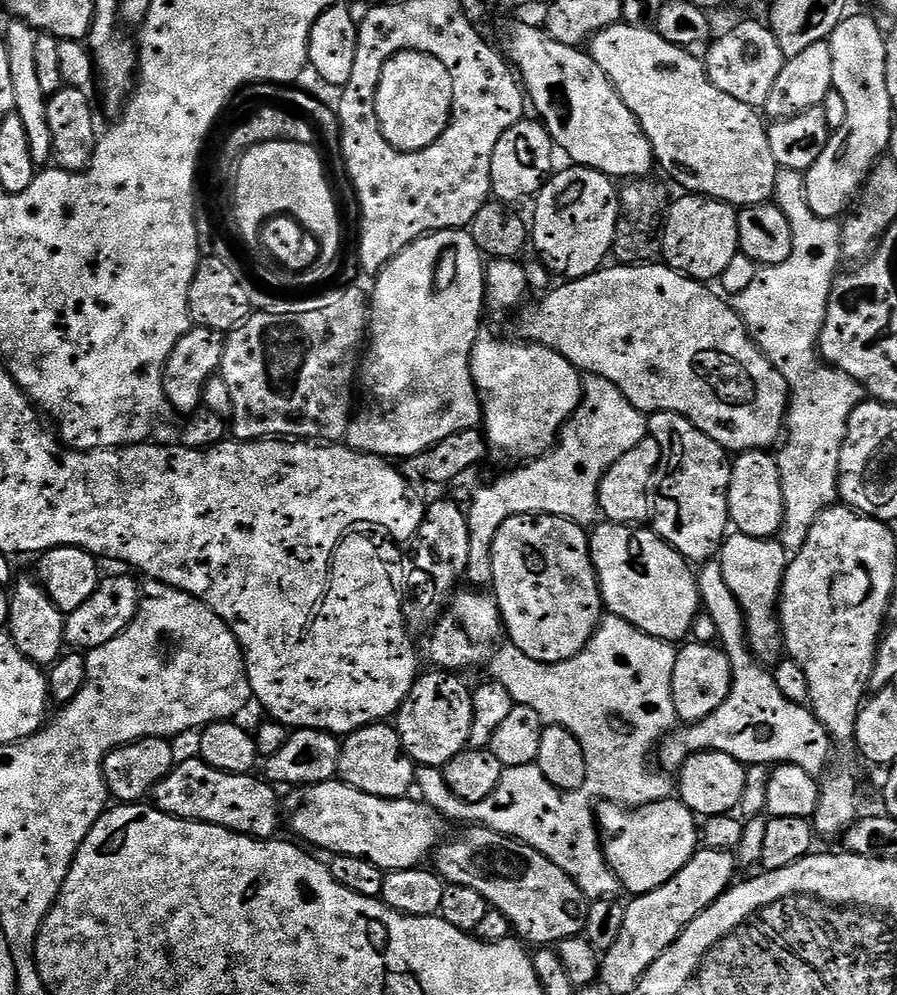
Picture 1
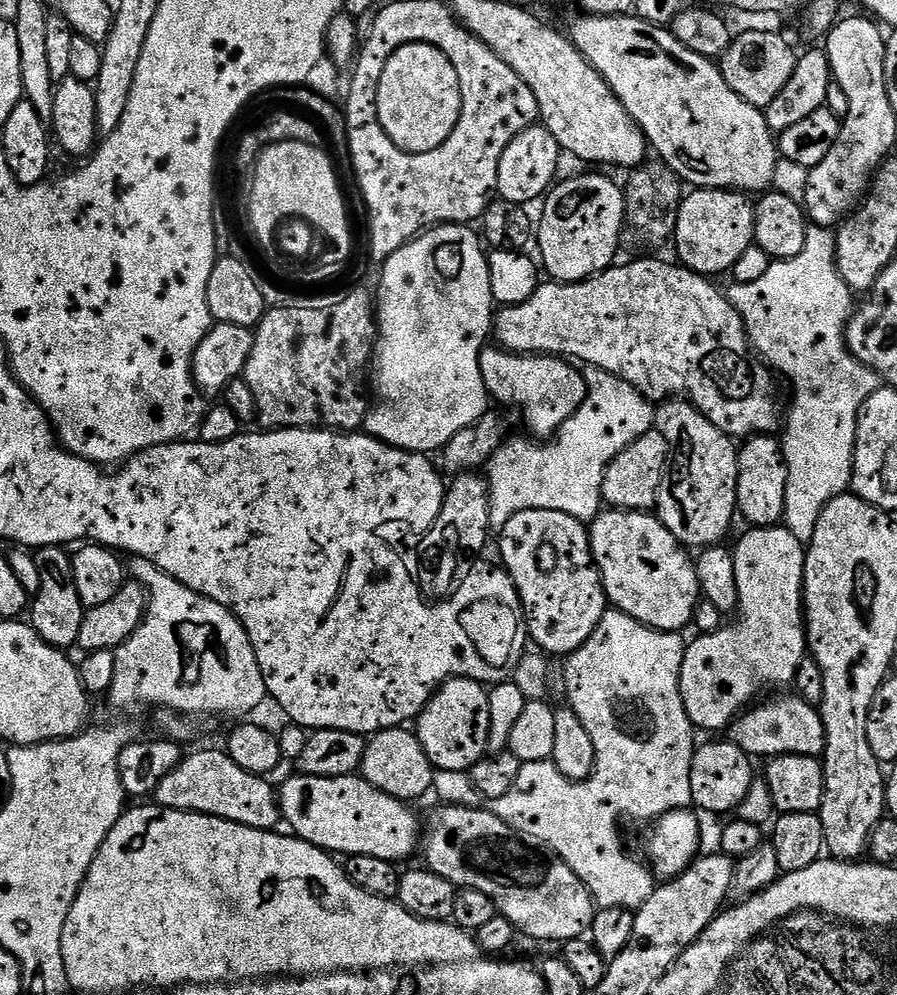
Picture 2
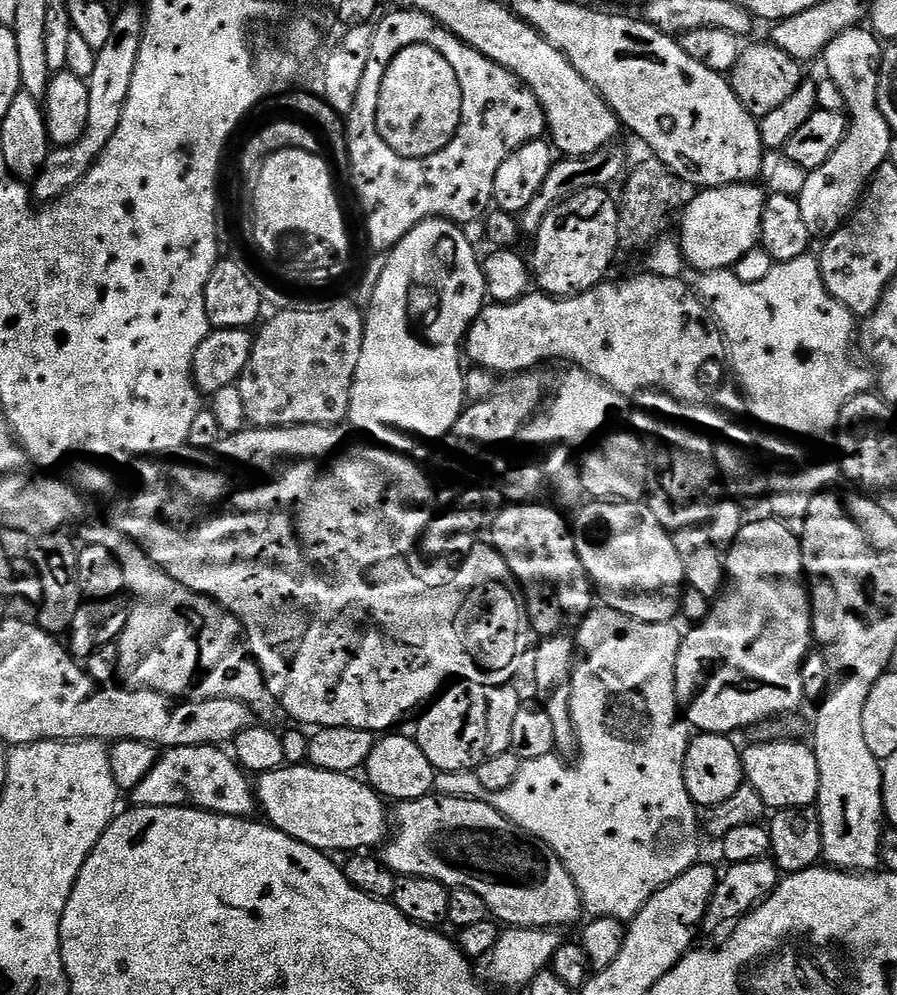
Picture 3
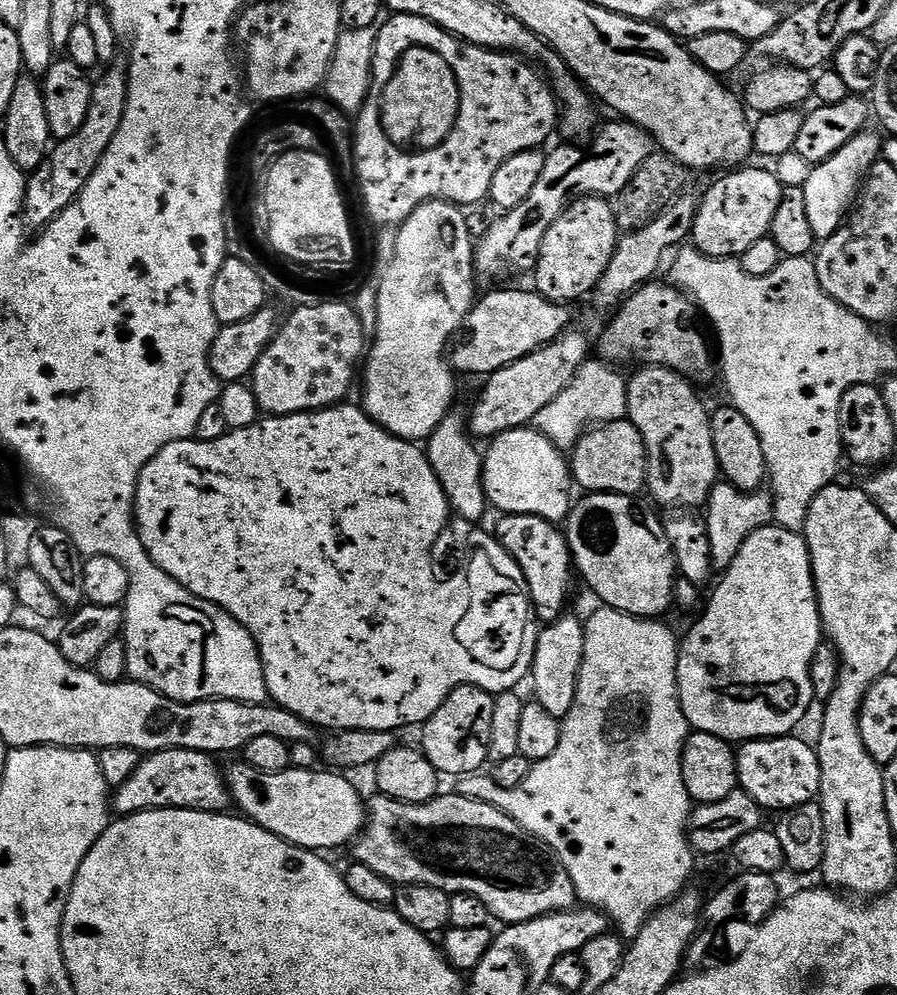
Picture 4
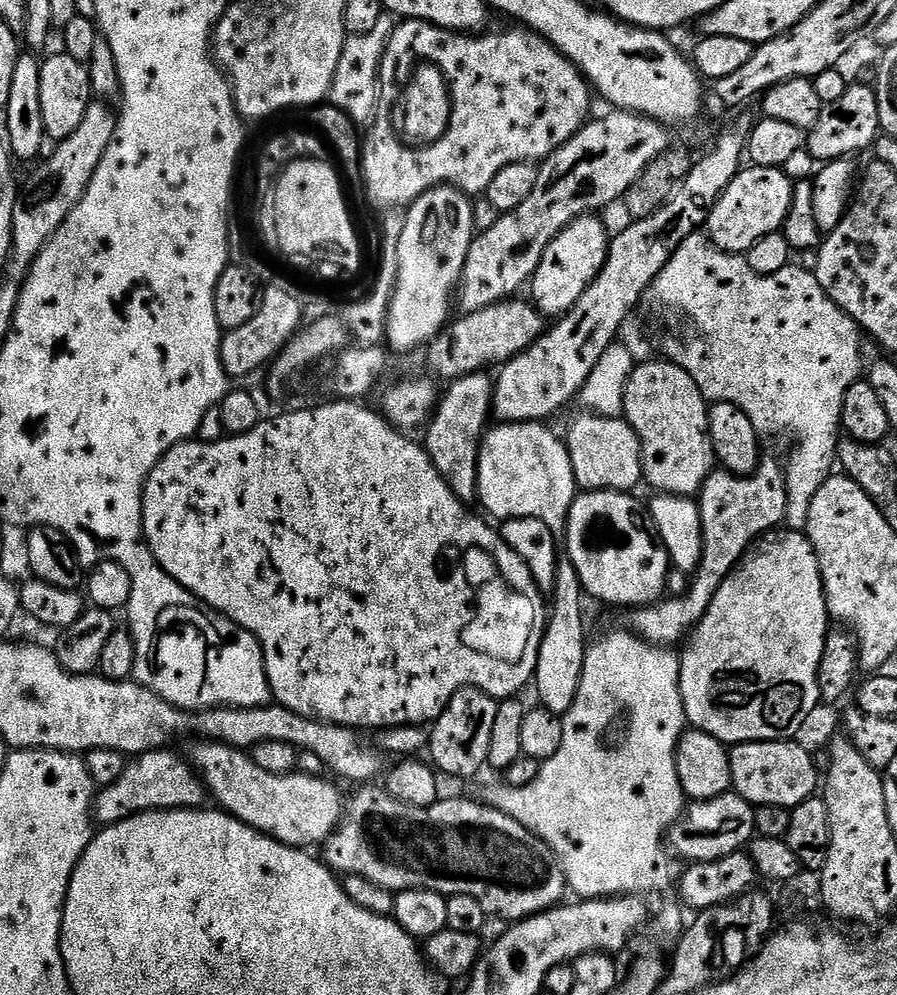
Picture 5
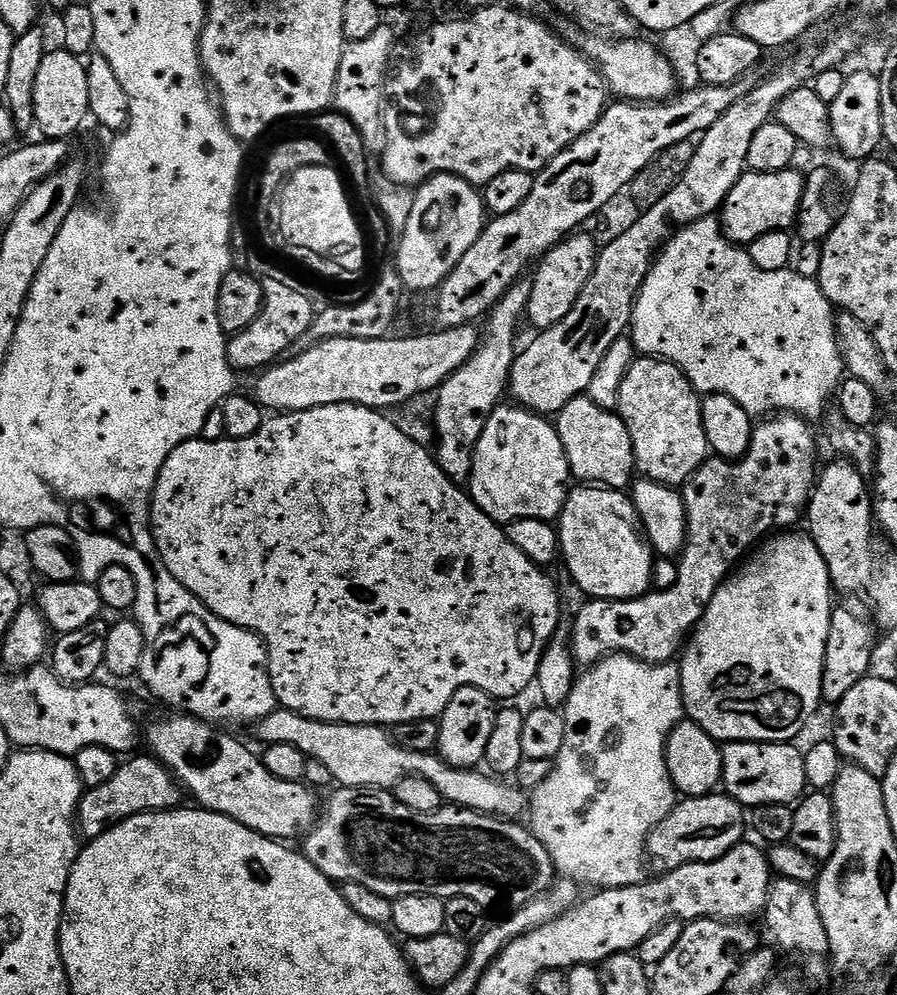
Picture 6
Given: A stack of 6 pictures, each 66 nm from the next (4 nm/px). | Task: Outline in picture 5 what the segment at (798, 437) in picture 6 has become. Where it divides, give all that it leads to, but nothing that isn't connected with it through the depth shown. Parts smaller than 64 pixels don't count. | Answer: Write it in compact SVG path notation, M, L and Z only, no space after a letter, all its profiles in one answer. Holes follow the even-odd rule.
M765 455L748 476L736 476L727 470L713 470L698 493L700 505L702 554L696 571L691 573L692 585L685 596L673 600L661 599L654 604L637 607L627 627L647 644L676 646L691 633L706 614L718 586L739 564L745 552L763 537L764 533L779 529L785 523L786 478L784 464Z

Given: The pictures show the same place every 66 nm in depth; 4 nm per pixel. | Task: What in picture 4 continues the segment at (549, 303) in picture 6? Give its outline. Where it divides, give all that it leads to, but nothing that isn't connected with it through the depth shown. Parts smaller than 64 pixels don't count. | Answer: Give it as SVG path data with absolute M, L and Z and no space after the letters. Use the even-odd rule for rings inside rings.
M584 196L569 204L554 226L546 230L546 238L542 238L540 256L534 269L535 291L553 302L580 300L587 292L589 295L602 274L606 274L606 266L610 266L617 239L616 215L607 199Z

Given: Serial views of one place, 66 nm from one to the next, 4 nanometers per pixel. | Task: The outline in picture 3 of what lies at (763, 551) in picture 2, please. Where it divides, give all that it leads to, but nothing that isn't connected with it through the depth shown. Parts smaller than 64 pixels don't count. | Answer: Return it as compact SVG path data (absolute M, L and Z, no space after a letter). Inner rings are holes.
M775 518L768 520L756 520L746 522L740 527L740 533L736 535L736 541L726 552L726 587L720 593L716 604L708 612L708 617L701 622L697 628L683 633L680 649L678 650L678 662L676 663L676 698L682 705L683 715L689 725L697 733L718 732L721 734L737 734L743 728L755 729L757 726L775 721L783 714L784 708L788 712L796 712L800 704L805 703L802 686L802 670L804 659L809 656L810 649L814 644L812 634L812 602L808 595L808 586L804 574L804 563L802 562L802 550L800 549L800 536L792 533L787 523Z

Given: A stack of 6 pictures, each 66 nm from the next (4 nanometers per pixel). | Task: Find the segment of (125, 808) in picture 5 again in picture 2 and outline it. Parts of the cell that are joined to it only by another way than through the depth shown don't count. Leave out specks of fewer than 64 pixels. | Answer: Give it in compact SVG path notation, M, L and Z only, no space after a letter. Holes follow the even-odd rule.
M204 748L201 752L192 752L183 757L180 765L156 787L154 800L161 808L173 808L183 812L201 812L207 816L217 816L230 822L238 822L251 828L267 828L269 830L281 823L278 792L268 785L269 781L253 772L242 770L238 762L228 757L227 751L215 752L212 748Z

